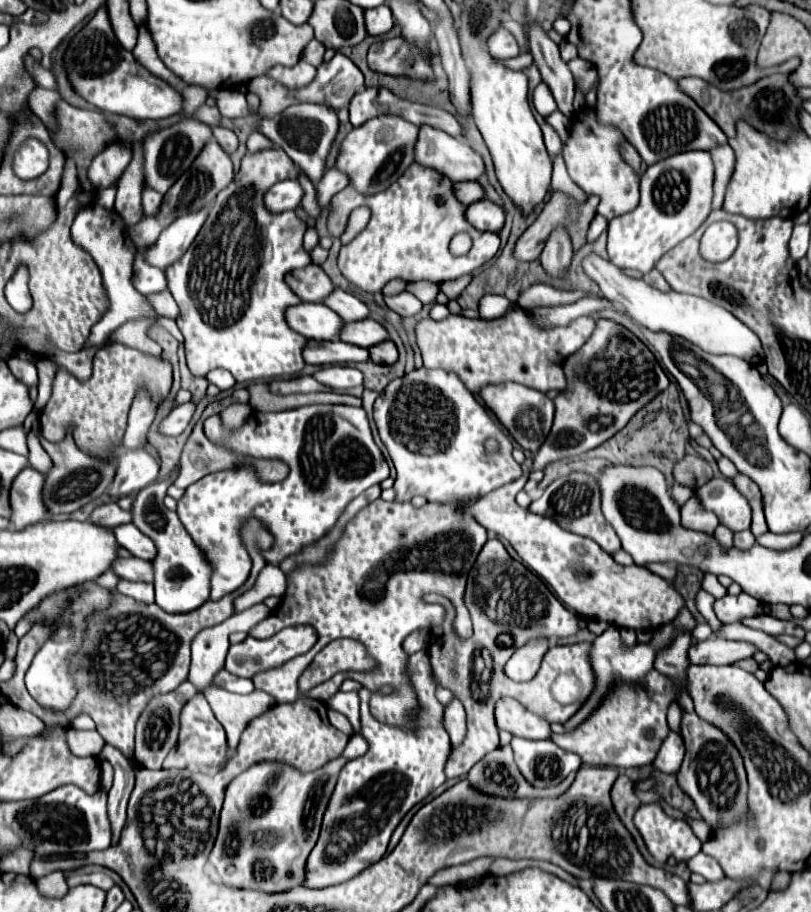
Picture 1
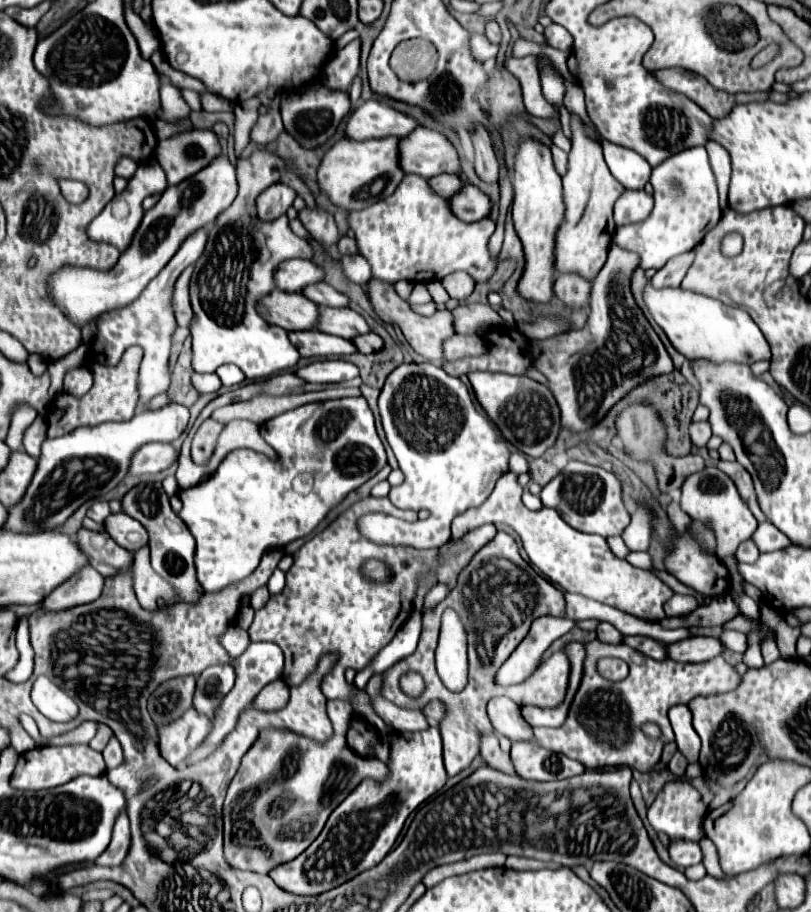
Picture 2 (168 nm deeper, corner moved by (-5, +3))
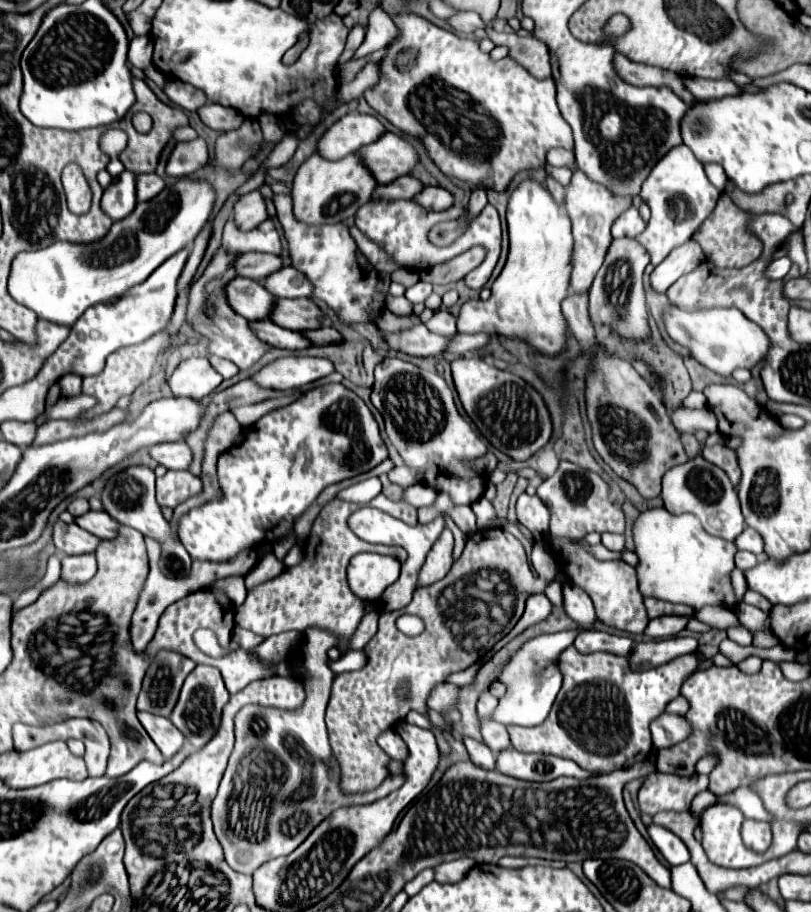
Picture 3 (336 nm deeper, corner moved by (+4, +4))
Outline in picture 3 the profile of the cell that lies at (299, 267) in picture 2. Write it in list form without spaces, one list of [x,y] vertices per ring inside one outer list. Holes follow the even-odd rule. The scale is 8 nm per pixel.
[[[244,253],[236,259],[236,269],[242,277],[250,277],[254,281],[264,281],[268,275],[280,271],[282,259],[278,255],[268,253]]]

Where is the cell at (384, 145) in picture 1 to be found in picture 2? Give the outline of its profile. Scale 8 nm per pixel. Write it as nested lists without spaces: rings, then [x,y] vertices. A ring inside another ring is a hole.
[[[343,138],[335,142],[335,146],[323,156],[317,168],[317,186],[319,192],[325,194],[333,206],[351,210],[365,210],[367,206],[391,196],[405,176],[399,168],[399,138],[381,138],[367,142],[353,142]]]

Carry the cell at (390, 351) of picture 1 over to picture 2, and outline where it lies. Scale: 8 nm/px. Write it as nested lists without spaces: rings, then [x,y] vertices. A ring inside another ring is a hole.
[[[369,332],[369,334],[361,334],[361,336],[355,336],[351,342],[355,344],[357,352],[361,352],[361,354],[377,352],[377,348],[381,348],[381,338],[379,338],[377,334],[373,334],[373,332]]]

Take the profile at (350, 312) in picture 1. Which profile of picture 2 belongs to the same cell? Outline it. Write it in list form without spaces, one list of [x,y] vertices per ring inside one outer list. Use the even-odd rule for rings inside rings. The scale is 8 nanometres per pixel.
[[[315,282],[309,284],[301,290],[301,294],[305,298],[309,298],[311,302],[315,302],[317,306],[333,306],[333,308],[343,308],[349,304],[349,298],[343,296],[341,292],[337,292],[333,286],[325,284],[325,282]]]

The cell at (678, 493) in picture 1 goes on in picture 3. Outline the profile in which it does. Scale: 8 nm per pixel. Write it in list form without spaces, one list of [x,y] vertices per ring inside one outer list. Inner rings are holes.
[[[664,507],[648,509],[640,513],[634,523],[634,543],[640,559],[636,567],[640,593],[644,597],[684,603],[694,609],[704,605],[724,605],[728,609],[736,607],[730,585],[736,545],[708,535],[694,515],[672,515]]]

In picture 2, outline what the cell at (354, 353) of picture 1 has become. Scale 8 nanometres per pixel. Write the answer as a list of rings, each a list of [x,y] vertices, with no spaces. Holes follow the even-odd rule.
[[[319,330],[289,332],[289,340],[303,358],[311,358],[311,356],[329,358],[329,356],[345,356],[345,354],[357,352],[357,348],[353,348],[351,340],[323,334]]]

